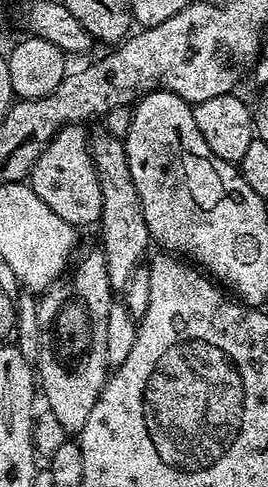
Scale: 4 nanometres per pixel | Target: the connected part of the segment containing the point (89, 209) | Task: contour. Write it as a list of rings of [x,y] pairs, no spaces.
[[[69,123],[57,130],[56,137],[31,172],[33,191],[43,197],[43,201],[54,213],[59,213],[63,221],[75,228],[84,229],[98,222],[103,209],[103,189],[99,187],[99,177],[95,171],[93,158],[89,152],[89,136],[80,123]]]

